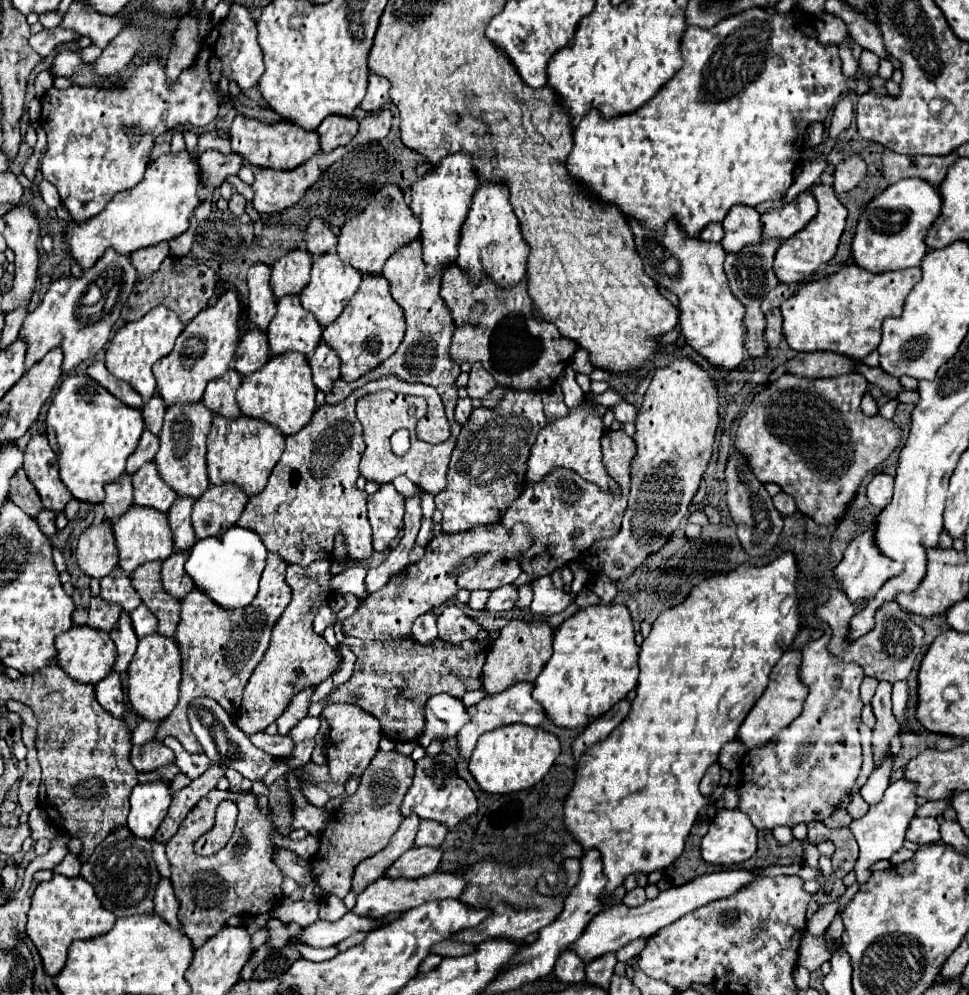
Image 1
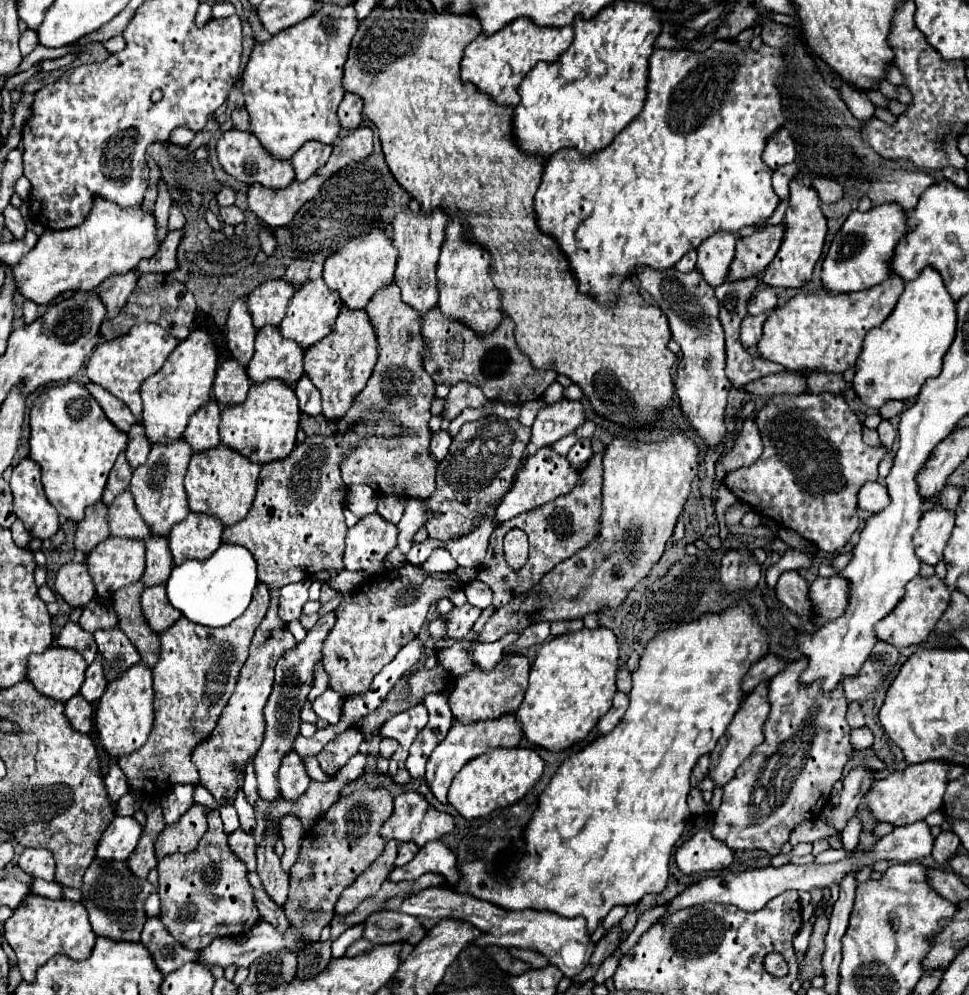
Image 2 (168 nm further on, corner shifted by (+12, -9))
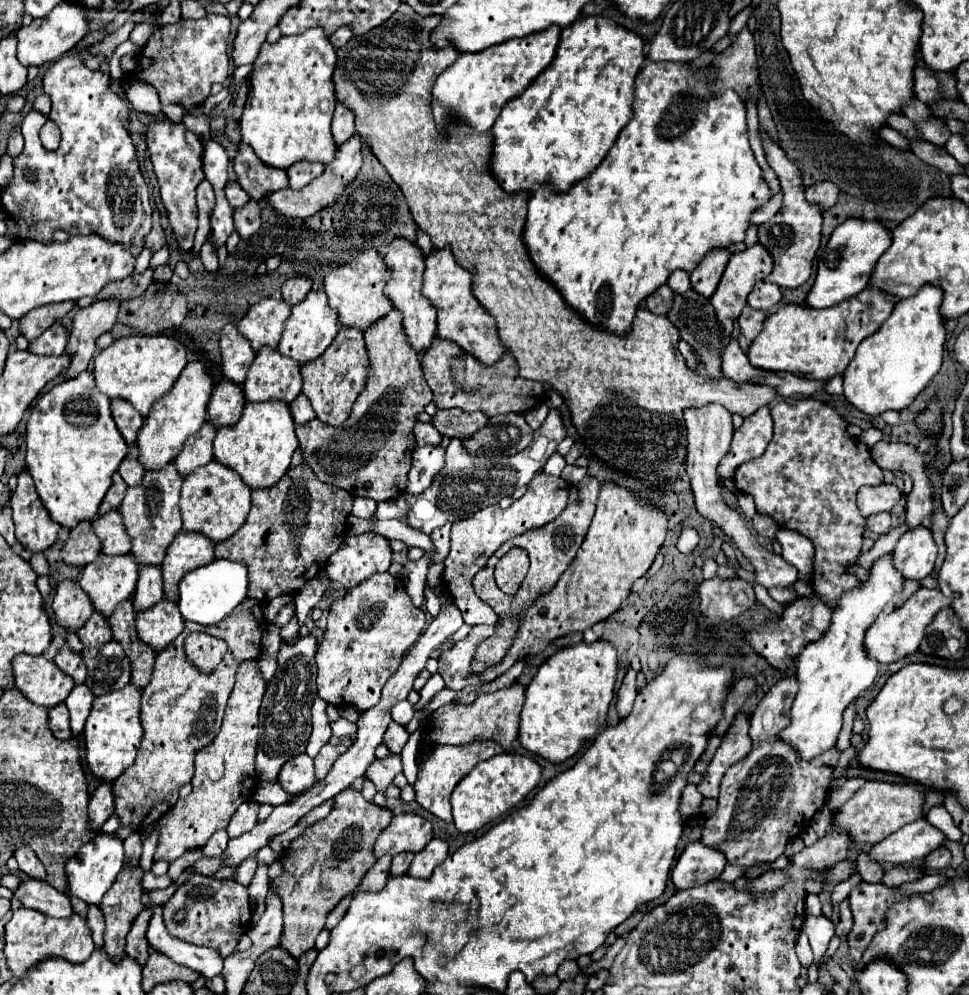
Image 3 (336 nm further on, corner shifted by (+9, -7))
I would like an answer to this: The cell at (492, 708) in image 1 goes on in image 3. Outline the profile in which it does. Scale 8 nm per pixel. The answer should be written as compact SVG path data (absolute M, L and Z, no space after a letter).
M473 740L473 742L461 744L461 746L439 746L439 748L433 748L431 754L429 754L429 758L427 758L427 762L419 770L419 776L417 776L417 782L415 782L415 792L417 792L415 800L425 810L429 810L431 814L435 814L437 818L449 822L451 820L451 802L449 802L449 796L451 796L453 788L479 762L489 760L489 758L493 758L499 752L505 752L505 750L495 740Z

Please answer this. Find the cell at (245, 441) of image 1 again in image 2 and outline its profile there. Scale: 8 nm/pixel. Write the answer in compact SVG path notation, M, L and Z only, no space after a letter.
M216 446L208 452L194 454L184 478L184 488L188 494L188 508L192 512L202 512L214 516L222 522L222 526L232 526L240 522L254 500L256 494L256 480L258 480L260 466L232 454L232 450L224 450Z

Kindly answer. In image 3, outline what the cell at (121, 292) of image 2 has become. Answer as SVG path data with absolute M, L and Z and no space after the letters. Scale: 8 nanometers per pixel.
M107 298L107 300L95 300L91 306L77 310L73 318L69 344L65 348L65 352L73 356L71 366L65 372L67 378L73 378L89 368L89 362L95 354L95 340L111 330L111 326L117 320L119 304L121 302L115 298Z

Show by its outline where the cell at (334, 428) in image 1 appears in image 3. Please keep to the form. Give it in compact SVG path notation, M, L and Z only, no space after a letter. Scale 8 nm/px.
M307 464L287 470L275 488L253 492L253 508L247 522L227 540L215 544L215 558L239 560L249 568L249 598L261 602L283 592L295 592L315 578L329 556L343 544L351 494L333 484L323 484Z

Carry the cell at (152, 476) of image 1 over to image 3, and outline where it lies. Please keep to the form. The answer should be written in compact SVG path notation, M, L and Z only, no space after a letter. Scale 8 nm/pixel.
M119 510L95 518L93 528L101 538L101 550L105 554L127 554L131 550L131 538L127 536L127 528L123 528L123 516L119 516Z

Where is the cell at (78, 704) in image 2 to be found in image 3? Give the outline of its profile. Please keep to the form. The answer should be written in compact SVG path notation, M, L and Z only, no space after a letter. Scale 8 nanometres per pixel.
M57 704L55 708L49 710L49 726L51 726L51 732L55 734L55 738L59 738L59 740L73 738L71 724L69 724L69 712L67 712L65 704Z

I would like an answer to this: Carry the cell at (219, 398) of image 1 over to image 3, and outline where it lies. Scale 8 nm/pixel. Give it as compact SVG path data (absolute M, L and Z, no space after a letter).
M205 422L203 428L187 438L187 444L183 444L179 456L175 458L177 470L181 476L187 476L193 472L197 466L203 466L213 460L211 448L213 448L213 438L215 438L215 426L211 422Z

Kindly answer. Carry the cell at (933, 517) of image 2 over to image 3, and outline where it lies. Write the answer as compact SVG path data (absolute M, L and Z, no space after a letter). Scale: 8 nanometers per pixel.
M919 526L905 532L903 538L897 542L893 554L895 566L903 572L905 578L921 580L929 576L937 560L937 548L935 538L931 536L931 528Z

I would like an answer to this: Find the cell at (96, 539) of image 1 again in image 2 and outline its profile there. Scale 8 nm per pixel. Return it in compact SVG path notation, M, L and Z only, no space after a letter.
M64 564L56 574L54 588L72 608L84 608L94 598L94 586L88 578L86 564Z

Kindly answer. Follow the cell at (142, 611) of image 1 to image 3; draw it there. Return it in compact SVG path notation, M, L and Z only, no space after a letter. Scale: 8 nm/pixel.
M117 640L103 648L83 648L83 660L89 668L85 682L95 696L119 690L131 680L131 660Z

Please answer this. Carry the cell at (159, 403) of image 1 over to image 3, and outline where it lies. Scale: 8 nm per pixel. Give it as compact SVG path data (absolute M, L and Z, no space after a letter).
M131 444L129 454L123 458L123 462L119 466L119 474L129 486L137 486L145 472L145 468L143 468L143 464L139 464L137 456L139 456L139 448L137 448L137 444Z

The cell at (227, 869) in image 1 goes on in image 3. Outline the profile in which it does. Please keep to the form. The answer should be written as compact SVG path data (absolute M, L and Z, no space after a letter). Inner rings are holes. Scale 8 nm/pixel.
M189 872L187 882L183 882L165 908L165 926L171 936L197 946L217 948L223 956L229 956L239 938L251 924L251 902L247 888L233 878L219 880L213 876L203 876L199 872ZM207 890L207 892L205 892ZM205 892L205 894L203 894Z

